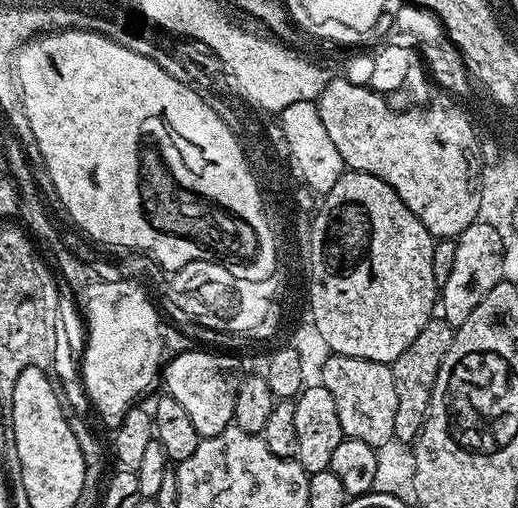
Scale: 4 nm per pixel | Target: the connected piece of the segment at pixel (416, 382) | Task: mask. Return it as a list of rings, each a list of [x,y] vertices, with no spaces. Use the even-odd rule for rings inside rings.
[[[432,318],[421,334],[409,342],[409,350],[405,350],[405,354],[390,364],[393,386],[397,386],[397,418],[393,421],[396,441],[411,446],[418,440],[431,405],[431,391],[433,382],[437,382],[437,370],[441,370],[441,362],[445,362],[445,354],[449,354],[449,346],[453,346],[454,341],[455,329],[450,328],[442,318]]]

